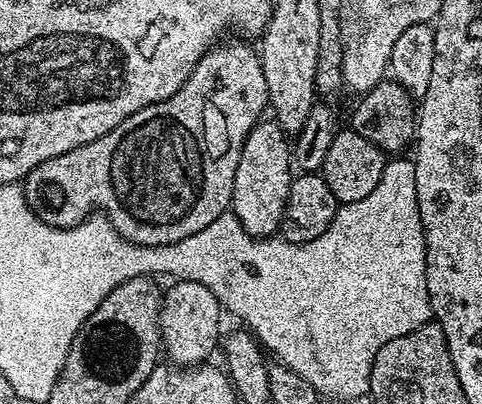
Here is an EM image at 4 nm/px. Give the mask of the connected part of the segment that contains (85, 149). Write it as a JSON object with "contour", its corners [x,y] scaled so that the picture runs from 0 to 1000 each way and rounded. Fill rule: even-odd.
{"contour":[[[477,99],[446,111],[411,149],[398,186],[390,186],[390,196],[378,208],[373,225],[365,225],[365,235],[357,235],[332,255],[315,255],[307,265],[282,275],[282,285],[266,285],[266,295],[257,295],[257,304],[232,314],[232,324],[224,324],[224,334],[207,334],[207,344],[191,344],[191,354],[174,354],[149,374],[133,374],[133,384],[116,384],[108,394],[83,403],[83,413],[68,418],[50,441],[54,500],[64,522],[91,552],[118,567],[147,567],[151,557],[164,557],[168,547],[176,547],[180,537],[201,522],[234,552],[251,587],[278,597],[286,606],[365,601],[373,592],[390,592],[390,582],[407,582],[407,572],[423,572],[423,562],[432,562],[432,552],[448,552],[448,542],[463,537],[479,515],[485,493],[490,413],[498,413],[498,374],[506,374],[506,344],[515,344],[519,317],[546,297],[550,280],[544,277],[554,277],[560,255],[560,228],[556,205],[548,205],[548,176],[537,124],[529,114],[525,121],[519,114],[525,109],[512,106],[508,99]]]}

